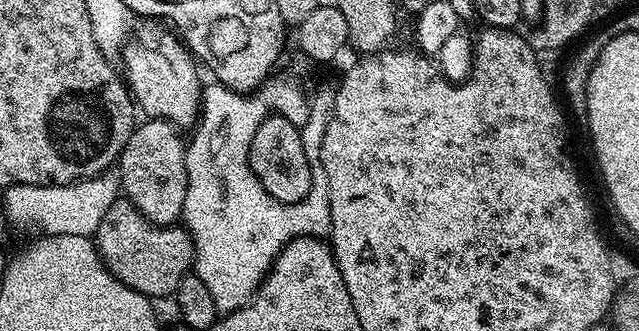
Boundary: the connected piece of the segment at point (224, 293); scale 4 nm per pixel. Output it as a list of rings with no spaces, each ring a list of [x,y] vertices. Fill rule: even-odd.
[[[227,139],[227,159],[203,159],[203,187],[195,187],[195,191],[191,191],[191,195],[185,193],[185,205],[181,216],[182,226],[186,227],[191,232],[191,241],[195,245],[195,261],[193,264],[193,274],[201,277],[201,281],[205,281],[205,285],[209,288],[209,293],[213,293],[213,301],[217,304],[217,309],[220,313],[230,313],[237,310],[239,307],[246,307],[254,297],[255,291],[263,283],[263,278],[267,275],[267,270],[270,269],[272,263],[281,253],[281,249],[285,246],[288,239],[299,239],[303,235],[312,237],[327,237],[331,233],[331,206],[329,205],[329,181],[325,177],[325,169],[321,157],[310,155],[305,161],[308,165],[315,163],[315,175],[309,180],[307,194],[300,198],[297,203],[282,203],[275,199],[274,194],[263,188],[261,180],[255,176],[255,167],[252,160],[249,159],[243,163],[243,139]]]

